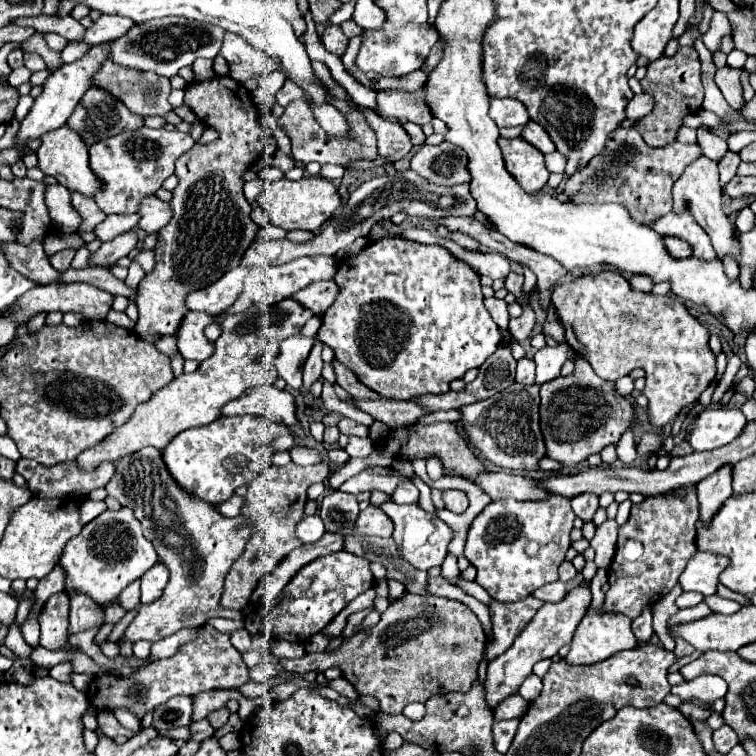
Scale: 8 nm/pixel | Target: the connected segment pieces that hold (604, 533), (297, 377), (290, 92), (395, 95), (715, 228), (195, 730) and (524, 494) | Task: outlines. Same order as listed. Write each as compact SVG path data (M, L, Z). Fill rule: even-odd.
M605 520L601 526L597 526L597 532L591 540L591 548L595 550L597 568L609 568L615 556L617 530L619 530L619 524L615 520Z
M301 334L291 336L281 342L279 356L275 360L277 372L285 378L287 386L299 390L301 388L301 364L305 364L313 346L313 338L305 338Z
M285 80L285 84L283 84L283 88L277 92L277 102L281 104L281 106L287 106L291 100L299 100L301 98L301 92L295 92L295 84L293 84L293 80Z
M425 86L415 92L405 90L379 90L377 92L377 114L389 122L405 124L429 124L433 114L429 112L429 104L425 104Z
M701 156L693 164L689 164L685 168L685 172L681 174L681 178L673 184L673 202L675 202L673 212L689 212L709 232L717 258L723 258L725 254L733 254L735 260L739 258L739 238L733 232L733 226L729 224L727 214L723 214L723 210L721 210L723 192L721 192L721 184L719 184L717 162Z
M199 720L197 724L191 724L189 730L191 730L191 738L189 740L197 740L197 742L201 742L203 738L207 738L207 736L211 736L215 732L213 726L207 720Z
M505 470L499 472L481 472L477 474L475 484L483 488L491 500L499 498L515 498L515 500L543 500L547 492L539 488L531 478L521 474L509 474Z

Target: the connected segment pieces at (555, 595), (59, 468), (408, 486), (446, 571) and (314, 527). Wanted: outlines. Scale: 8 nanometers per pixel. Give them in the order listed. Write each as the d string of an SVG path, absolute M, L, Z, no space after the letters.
M561 580L551 582L551 584L545 584L545 586L541 586L541 588L537 588L537 590L533 592L533 596L539 598L539 600L543 600L543 602L561 600L565 594L567 594L567 588L565 588L565 584L563 584Z
M21 458L17 462L17 472L27 480L29 490L41 498L71 498L89 494L95 488L105 486L115 466L111 462L99 464L93 472L81 472L77 462L65 462L55 466L43 466L35 460Z
M403 482L397 486L391 498L397 504L417 504L419 491L412 482Z
M449 554L449 556L445 558L445 562L443 562L441 570L443 570L443 574L441 574L441 576L445 576L449 582L453 582L453 580L457 578L457 574L459 574L459 568L457 568L457 558L453 558L453 554Z
M313 514L313 516L303 516L303 520L297 524L295 534L297 534L297 538L299 538L303 544L317 542L317 540L325 534L323 520L321 520L317 514Z

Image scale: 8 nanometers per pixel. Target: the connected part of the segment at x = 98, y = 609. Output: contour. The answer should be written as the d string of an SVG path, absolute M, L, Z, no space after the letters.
M67 592L71 600L69 614L69 634L77 634L89 628L95 628L105 622L105 610L95 600L89 600L83 592Z

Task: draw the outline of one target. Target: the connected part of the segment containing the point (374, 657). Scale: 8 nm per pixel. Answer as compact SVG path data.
M407 594L381 614L377 626L359 630L345 642L345 680L357 688L363 706L376 712L381 704L381 712L401 714L407 704L425 702L437 692L469 692L483 648L481 622L463 602Z

